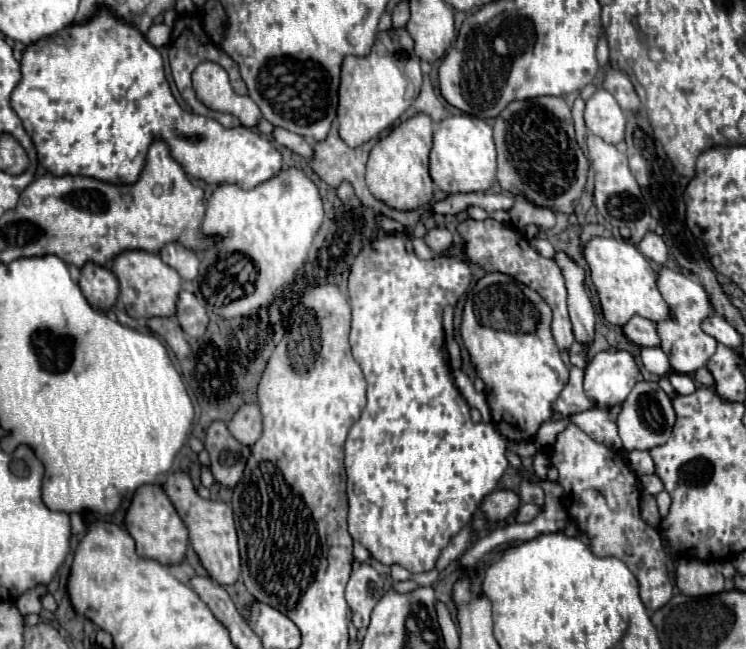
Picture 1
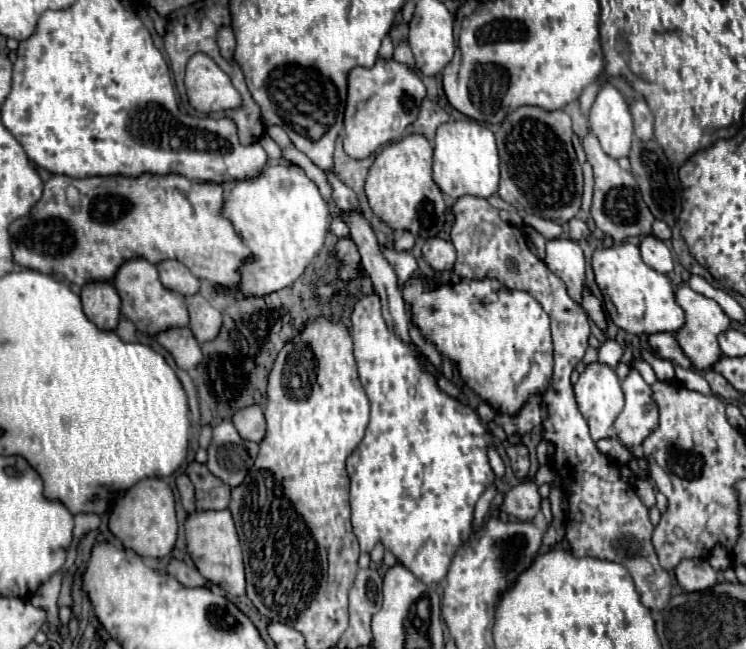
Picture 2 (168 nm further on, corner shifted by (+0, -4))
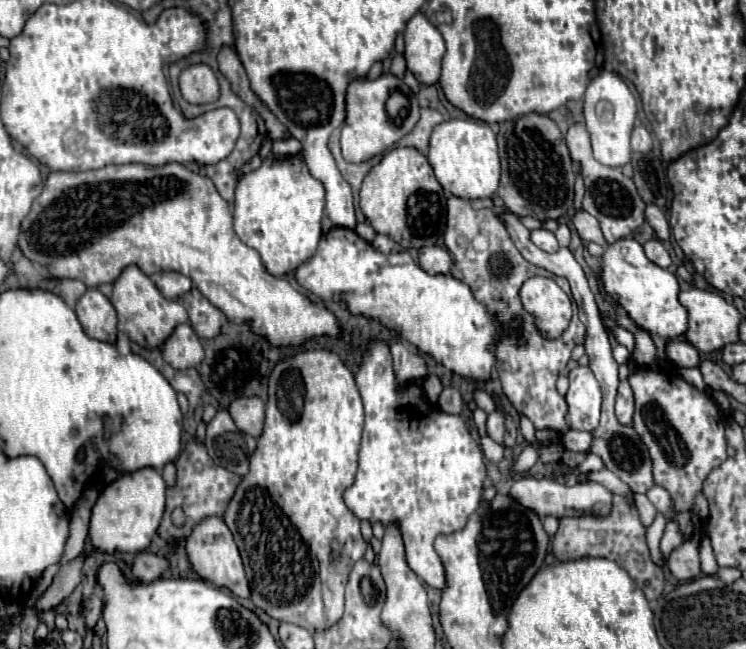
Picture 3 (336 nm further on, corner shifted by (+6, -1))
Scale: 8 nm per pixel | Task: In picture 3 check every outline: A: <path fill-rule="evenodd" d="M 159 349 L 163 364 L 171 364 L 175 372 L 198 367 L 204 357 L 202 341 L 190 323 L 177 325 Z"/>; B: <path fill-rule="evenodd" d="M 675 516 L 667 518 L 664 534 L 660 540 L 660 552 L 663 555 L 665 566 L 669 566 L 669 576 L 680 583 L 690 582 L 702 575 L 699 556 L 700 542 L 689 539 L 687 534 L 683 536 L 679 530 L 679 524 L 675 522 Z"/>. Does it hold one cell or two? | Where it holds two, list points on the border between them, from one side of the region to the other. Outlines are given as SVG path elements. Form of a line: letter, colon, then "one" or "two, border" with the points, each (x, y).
A: one
B: two, border (688, 537), (670, 552), (665, 561)

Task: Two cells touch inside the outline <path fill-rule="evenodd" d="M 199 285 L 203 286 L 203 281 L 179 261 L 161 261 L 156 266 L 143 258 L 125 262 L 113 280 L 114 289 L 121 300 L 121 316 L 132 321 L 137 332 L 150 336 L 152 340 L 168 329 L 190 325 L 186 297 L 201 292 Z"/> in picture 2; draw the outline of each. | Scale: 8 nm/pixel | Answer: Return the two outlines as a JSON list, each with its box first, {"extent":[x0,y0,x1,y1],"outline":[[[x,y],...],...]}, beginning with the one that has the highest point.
[{"extent":[113,258,190,340],"outline":[[[143,258],[125,262],[116,273],[113,286],[121,300],[121,316],[132,321],[137,332],[150,336],[152,340],[155,340],[156,335],[168,329],[190,325],[186,298],[180,293],[163,287],[156,265],[151,262]]]},{"extent":[156,261,203,298],"outline":[[[161,261],[161,263],[157,264],[156,269],[163,287],[169,289],[169,291],[180,293],[184,298],[202,291],[199,285],[203,286],[203,281],[197,279],[197,277],[195,277],[185,265],[179,263],[179,261]]]}]

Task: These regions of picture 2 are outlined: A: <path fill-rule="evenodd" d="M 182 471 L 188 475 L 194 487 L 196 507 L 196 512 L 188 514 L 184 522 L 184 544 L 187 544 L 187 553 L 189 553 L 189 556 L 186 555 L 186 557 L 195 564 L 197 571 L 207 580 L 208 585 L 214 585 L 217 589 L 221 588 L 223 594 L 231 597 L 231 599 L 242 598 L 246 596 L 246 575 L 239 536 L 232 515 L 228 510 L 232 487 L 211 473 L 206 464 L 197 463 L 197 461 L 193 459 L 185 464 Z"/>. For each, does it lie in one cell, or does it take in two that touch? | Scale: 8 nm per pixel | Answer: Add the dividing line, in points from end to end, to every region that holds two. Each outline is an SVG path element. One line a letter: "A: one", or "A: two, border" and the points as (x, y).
A: two, border (227, 509), (211, 510), (196, 512)

